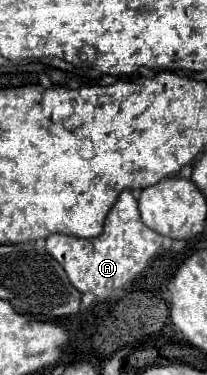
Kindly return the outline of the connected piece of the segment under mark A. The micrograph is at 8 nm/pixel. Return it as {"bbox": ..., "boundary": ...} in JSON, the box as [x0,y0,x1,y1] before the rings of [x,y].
{"bbox":[46,190,162,298],"boundary":[[[124,190],[118,196],[104,222],[104,232],[100,236],[76,238],[68,234],[52,234],[46,238],[48,254],[52,254],[52,258],[62,264],[72,286],[80,292],[94,292],[98,298],[108,298],[116,290],[122,290],[126,284],[132,284],[154,260],[160,246],[162,236],[156,234],[152,228],[144,226],[138,212],[138,200],[130,190]]]}

